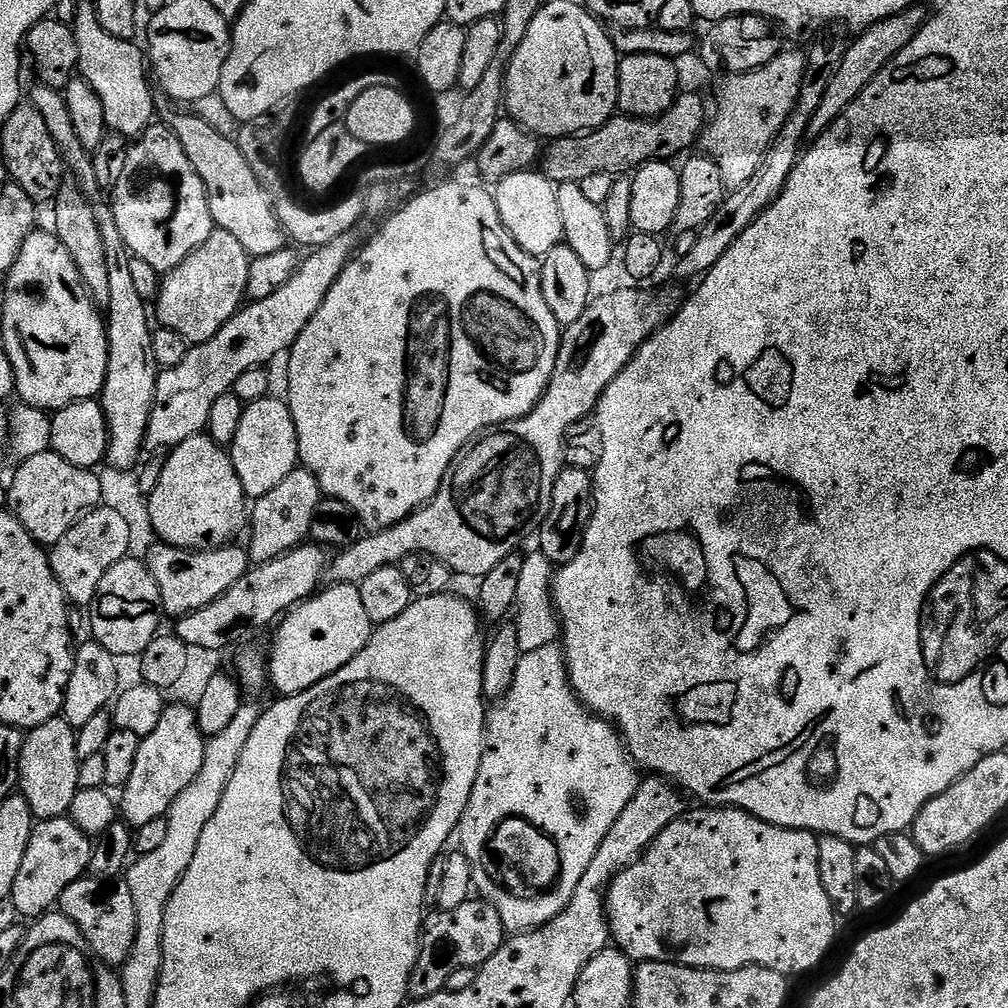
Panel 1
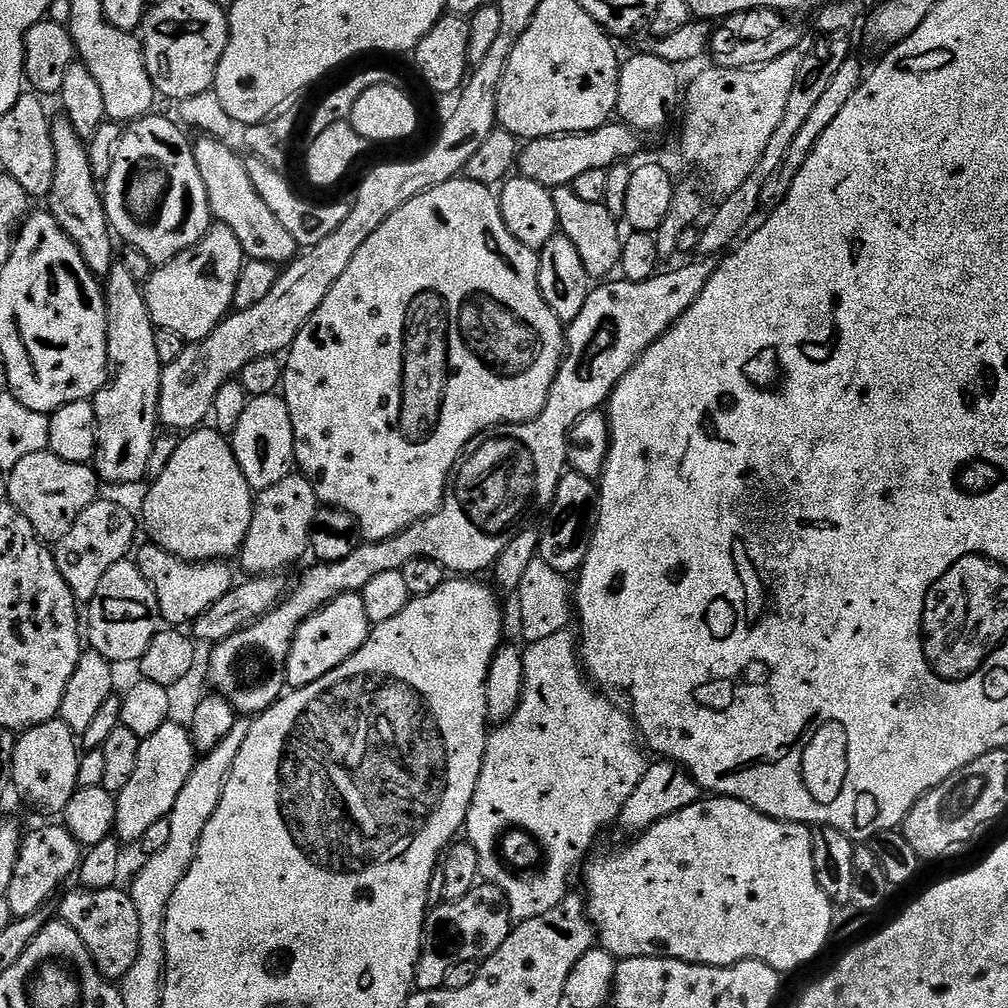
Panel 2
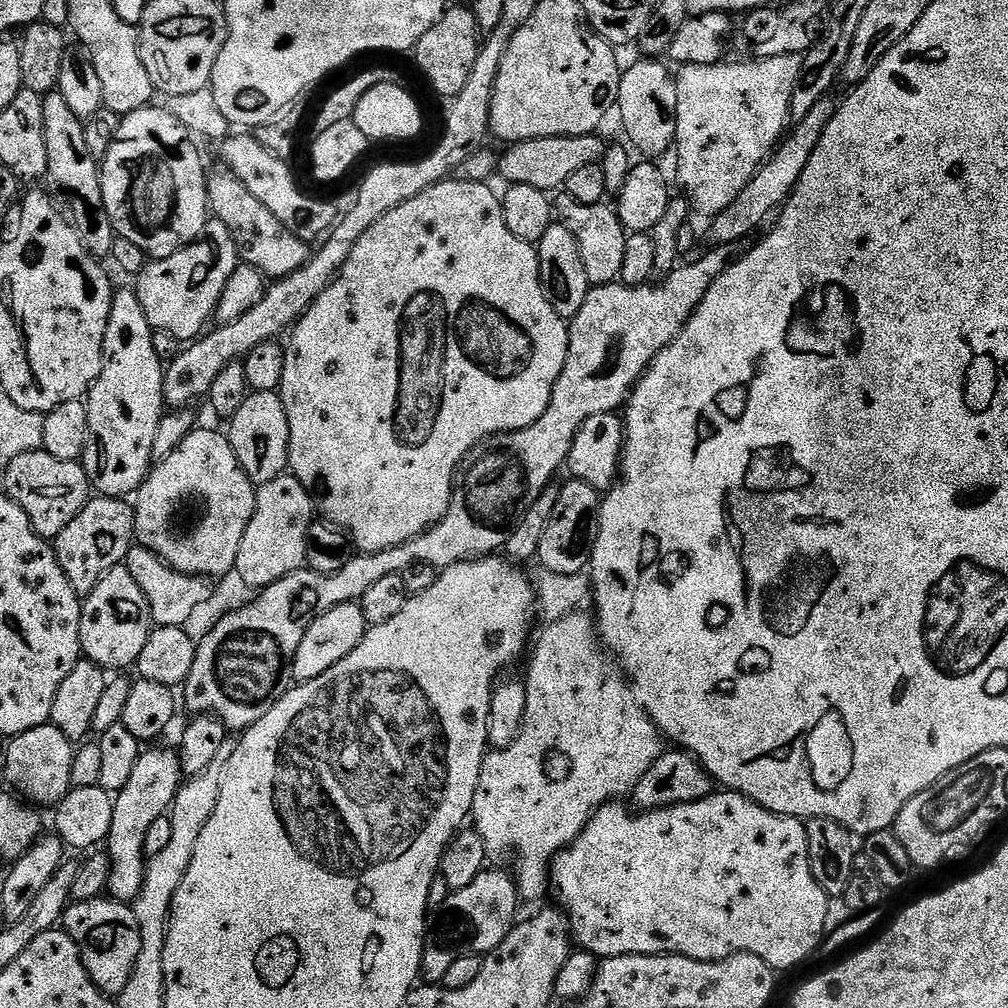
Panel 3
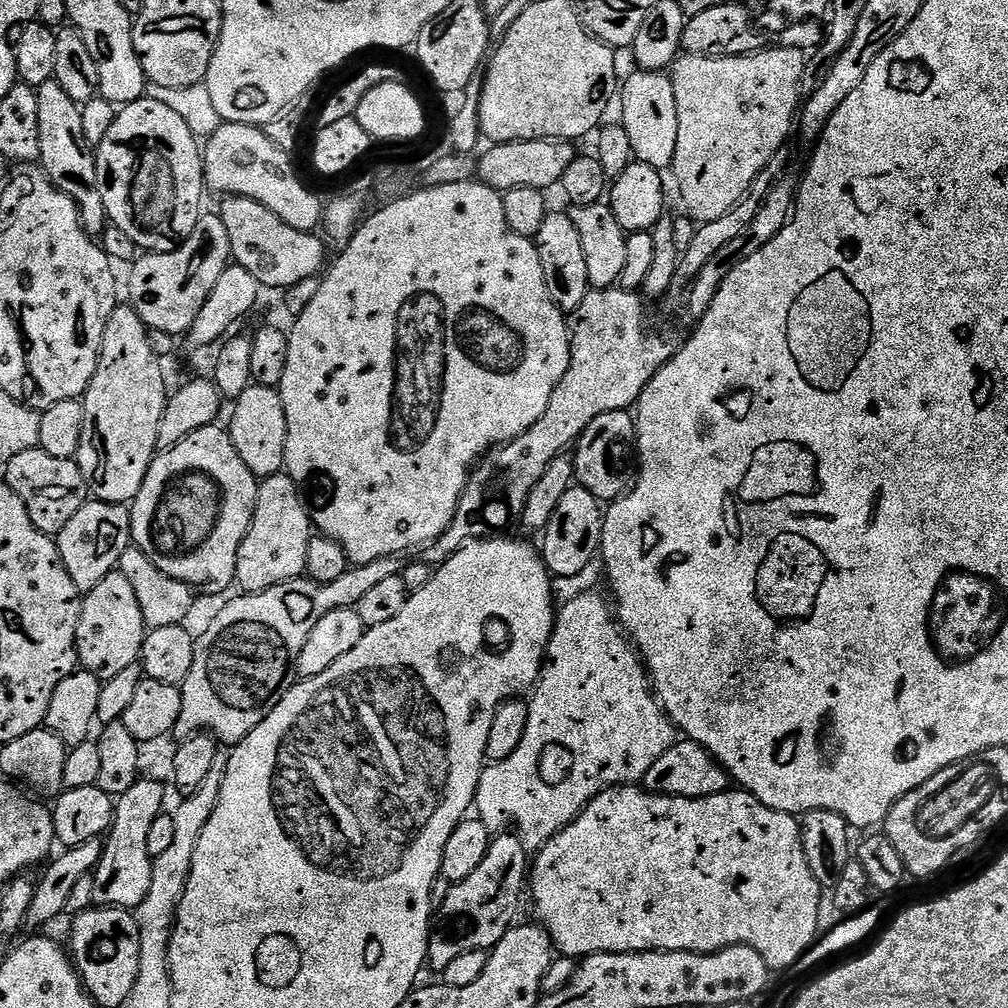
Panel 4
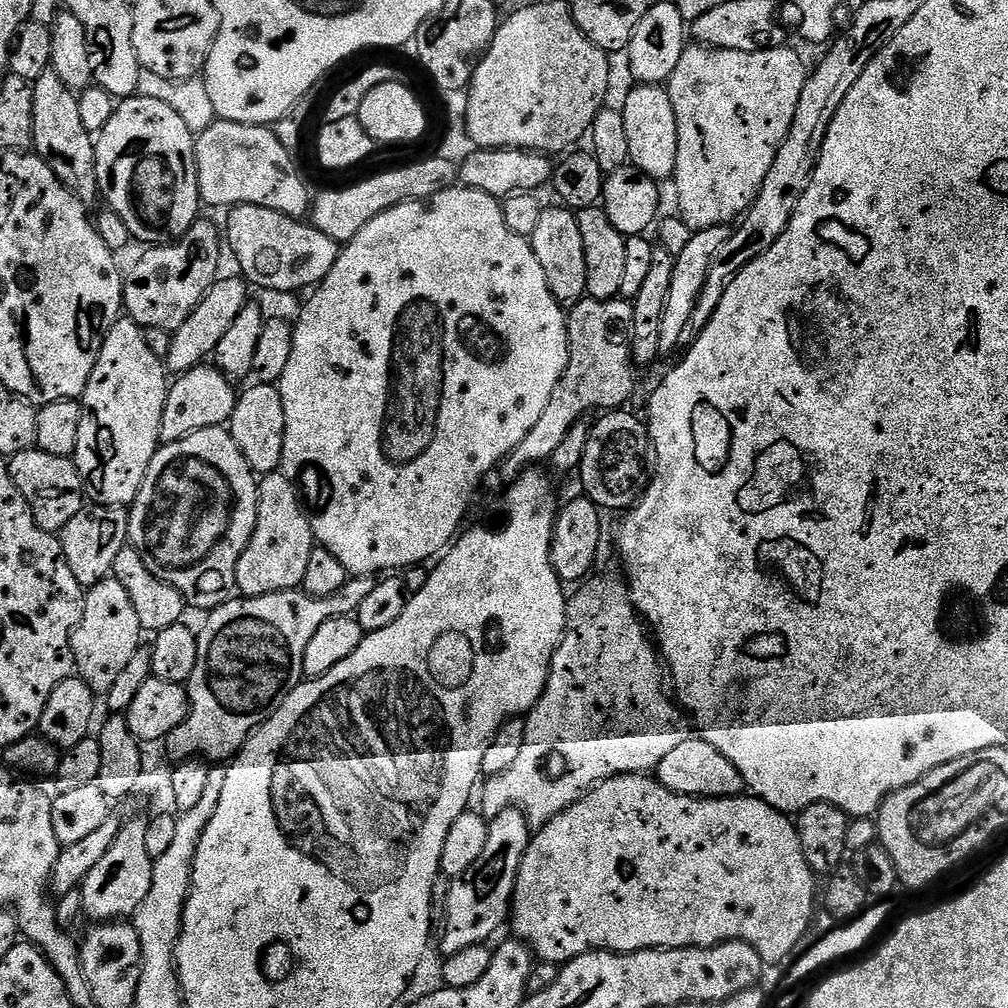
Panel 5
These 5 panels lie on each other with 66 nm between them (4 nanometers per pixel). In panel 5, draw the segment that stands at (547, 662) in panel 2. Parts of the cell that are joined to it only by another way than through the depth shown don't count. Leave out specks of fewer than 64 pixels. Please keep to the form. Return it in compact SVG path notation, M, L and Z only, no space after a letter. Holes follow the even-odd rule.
M592 579L581 583L577 587L581 588L573 596L571 593L568 600L564 637L552 655L546 690L524 720L526 738L518 758L508 769L502 770L502 774L483 781L485 817L491 818L504 808L514 807L522 810L533 826L549 824L602 781L631 772L651 773L666 754L672 753L680 743L693 739L689 717L670 696L668 701L667 694L660 689L662 660L657 645L650 639L632 605L627 587L619 579Z

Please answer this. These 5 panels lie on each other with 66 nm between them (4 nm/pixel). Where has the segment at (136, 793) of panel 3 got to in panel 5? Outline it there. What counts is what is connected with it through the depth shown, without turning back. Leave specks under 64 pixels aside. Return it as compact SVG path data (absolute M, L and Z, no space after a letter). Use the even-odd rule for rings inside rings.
M132 820L121 823L118 838L110 846L110 850L90 870L84 879L82 891L84 893L84 916L92 922L116 922L121 918L135 917L138 906L150 894L152 881L152 861L150 854L146 854L146 826L148 820Z

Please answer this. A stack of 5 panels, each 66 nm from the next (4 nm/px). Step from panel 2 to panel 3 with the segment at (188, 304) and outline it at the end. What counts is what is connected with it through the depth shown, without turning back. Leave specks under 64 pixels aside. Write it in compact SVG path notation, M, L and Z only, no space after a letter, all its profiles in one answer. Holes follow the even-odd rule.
M215 218L209 219L199 240L178 250L178 254L170 254L170 258L145 263L139 276L135 277L134 291L138 302L142 302L142 310L146 310L146 318L153 330L166 330L166 334L174 334L174 338L181 342L195 341L215 317L218 298L222 298L222 290L226 290L226 282L230 282L230 274L234 274L237 263L234 238L230 230L226 230L224 223Z

